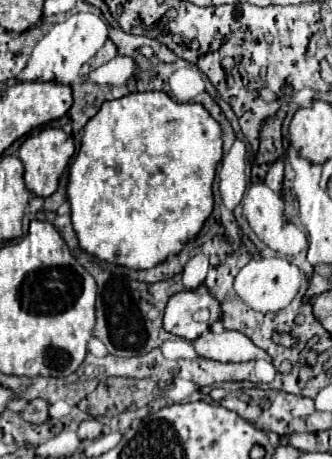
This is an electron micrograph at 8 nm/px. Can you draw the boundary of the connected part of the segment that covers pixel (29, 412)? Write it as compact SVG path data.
M34 399L28 403L28 407L22 411L22 417L28 421L28 423L46 423L48 421L48 401L44 399Z

